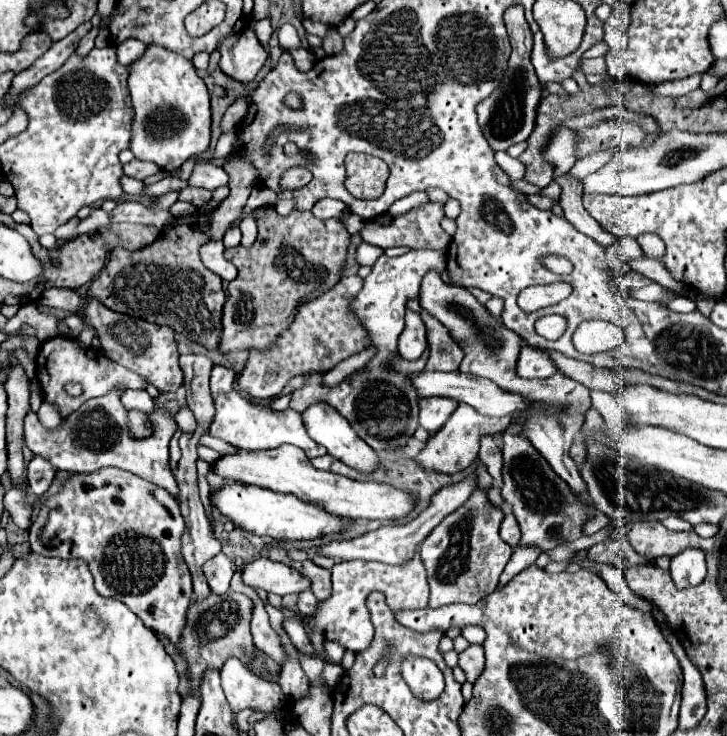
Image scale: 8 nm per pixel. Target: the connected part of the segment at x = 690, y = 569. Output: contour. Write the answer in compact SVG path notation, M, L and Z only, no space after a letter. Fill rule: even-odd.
M699 549L683 551L671 559L671 577L677 589L699 585L705 579L705 557Z

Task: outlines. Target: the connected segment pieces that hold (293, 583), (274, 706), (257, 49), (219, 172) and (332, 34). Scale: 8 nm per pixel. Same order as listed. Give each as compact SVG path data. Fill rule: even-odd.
M261 557L247 565L243 569L243 583L253 589L265 589L269 593L277 593L281 597L289 593L307 591L311 585L311 581L305 575L269 557Z
M229 657L221 669L221 687L235 713L241 709L271 713L287 705L287 697L277 683L257 677L235 657Z
M243 31L227 37L221 47L219 69L239 83L251 83L259 69L265 65L269 53L257 41L253 31Z
M213 163L195 165L191 177L187 179L187 185L203 187L203 189L209 189L209 191L215 191L217 187L221 187L225 183L227 183L227 173Z
M329 27L327 35L321 41L323 41L323 49L327 55L337 55L343 49L343 37L339 35L337 27Z

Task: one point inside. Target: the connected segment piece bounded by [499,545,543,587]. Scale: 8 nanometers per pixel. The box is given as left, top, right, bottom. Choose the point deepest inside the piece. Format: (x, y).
(525, 555)

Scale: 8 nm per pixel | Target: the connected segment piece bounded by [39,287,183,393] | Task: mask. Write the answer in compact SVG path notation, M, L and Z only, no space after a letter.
M55 287L45 289L41 293L39 305L83 313L85 323L97 329L103 353L107 357L111 357L111 361L143 375L161 393L177 391L181 387L183 371L179 367L179 351L177 351L175 337L173 337L175 333L171 327L159 327L159 325L143 321L143 319L135 319L135 317L123 315L123 313L115 313L115 311L103 307L99 301L89 301L85 297L79 297L71 289L55 289Z

